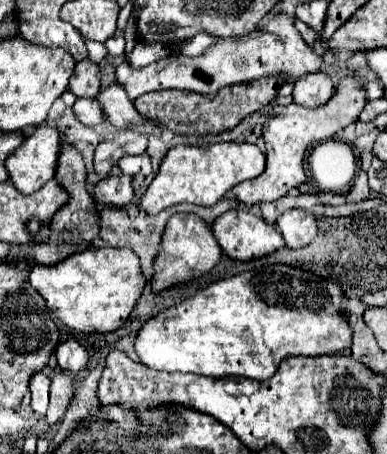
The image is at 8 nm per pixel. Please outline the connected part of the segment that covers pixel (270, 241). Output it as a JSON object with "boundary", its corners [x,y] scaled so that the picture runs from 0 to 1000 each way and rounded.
{"boundary":[[[633,458],[571,471],[545,502],[576,555],[602,573],[659,573],[736,542],[711,498]]]}

